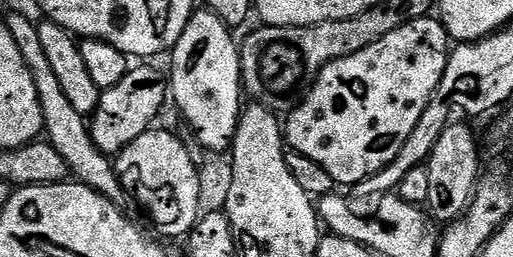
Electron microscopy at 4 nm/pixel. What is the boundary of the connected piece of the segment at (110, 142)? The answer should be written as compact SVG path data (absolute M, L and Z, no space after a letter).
M137 66L130 67L129 73L125 75L123 78L123 82L119 82L119 86L111 86L110 88L104 89L101 93L101 104L98 106L97 111L93 113L91 117L91 131L93 134L93 141L99 146L99 150L106 154L119 154L122 150L124 150L127 145L131 142L135 142L135 138L139 138L143 135L144 132L150 131L154 127L153 124L157 120L157 115L161 112L161 107L164 106L165 100L167 104L167 97L170 95L171 88L170 85L167 83L166 77L165 80L163 77L160 76L159 73L156 72L153 68L137 68Z

